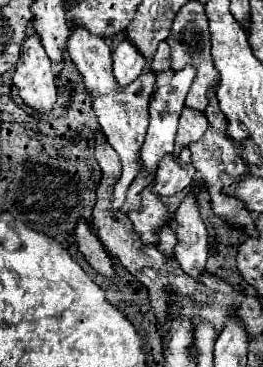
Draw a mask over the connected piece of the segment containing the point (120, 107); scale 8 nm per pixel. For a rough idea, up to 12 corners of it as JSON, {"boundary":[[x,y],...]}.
{"boundary":[[73,24],[67,50],[123,174],[111,212],[139,174],[153,72],[119,92],[111,50]]}

